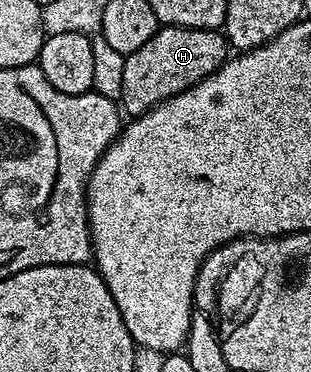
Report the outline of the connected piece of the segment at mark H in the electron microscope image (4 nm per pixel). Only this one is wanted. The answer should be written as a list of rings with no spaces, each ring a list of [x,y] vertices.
[[[162,25],[137,51],[125,54],[124,87],[120,98],[123,110],[130,112],[129,116],[135,118],[149,109],[155,109],[162,101],[175,97],[180,91],[190,89],[197,81],[202,81],[220,68],[222,62],[228,57],[228,42],[217,29],[189,29],[179,25]]]

